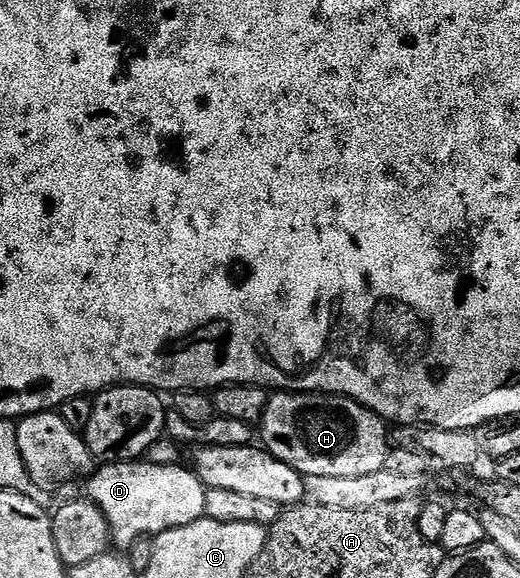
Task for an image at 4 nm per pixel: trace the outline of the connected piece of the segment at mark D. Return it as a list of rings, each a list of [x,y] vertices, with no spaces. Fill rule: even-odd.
[[[148,461],[106,463],[84,480],[84,494],[107,517],[109,538],[117,549],[132,547],[137,539],[156,537],[205,518],[206,486],[188,466],[155,465]]]

